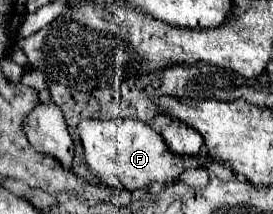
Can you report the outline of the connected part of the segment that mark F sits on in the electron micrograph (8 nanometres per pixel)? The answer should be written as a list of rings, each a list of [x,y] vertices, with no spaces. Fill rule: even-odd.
[[[81,119],[77,125],[85,161],[97,181],[109,189],[143,189],[151,181],[171,181],[187,167],[199,167],[201,157],[179,157],[169,151],[157,131],[139,119]]]

